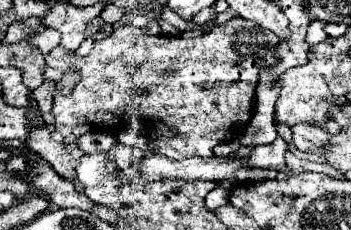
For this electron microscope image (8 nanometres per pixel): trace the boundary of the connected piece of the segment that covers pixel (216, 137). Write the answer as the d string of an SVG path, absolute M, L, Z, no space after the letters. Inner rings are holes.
M230 18L224 24L216 24L214 30L202 38L166 38L166 36L148 36L142 34L130 26L114 30L108 38L94 42L94 48L88 56L74 56L66 52L62 46L56 46L50 50L46 60L44 78L56 82L56 94L54 94L54 106L52 114L56 118L56 130L64 134L72 134L78 126L90 126L94 130L104 130L116 136L122 130L138 130L146 134L150 142L154 142L154 150L158 154L164 154L172 160L184 160L190 156L212 156L212 148L220 142L232 142L236 140L250 116L254 114L254 102L256 102L256 86L260 70L272 68L276 64L276 48L278 38L270 34L270 30L244 20L244 18ZM112 46L114 46L114 76L118 76L120 92L114 92L112 82ZM66 72L78 72L80 80L74 84L72 92L66 96L60 92L58 84L66 76ZM156 128L170 128L176 134L174 136L154 136L152 132Z

